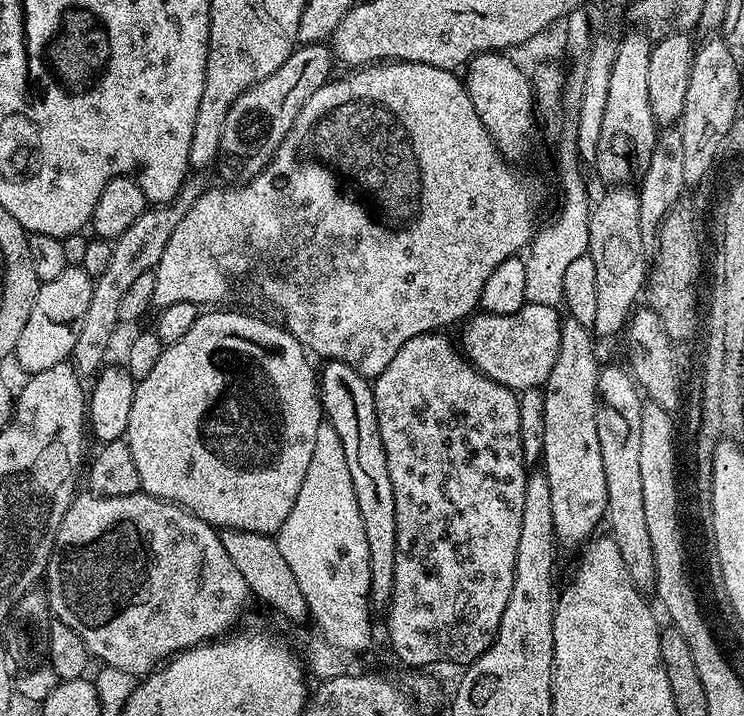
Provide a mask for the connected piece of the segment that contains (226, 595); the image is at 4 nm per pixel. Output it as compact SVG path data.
M143 490L122 498L106 498L91 494L77 495L62 518L62 526L58 526L56 544L52 548L52 556L48 559L46 584L47 580L49 613L66 626L70 626L70 630L74 630L74 634L78 634L78 638L82 638L82 642L86 642L89 653L95 659L97 656L101 660L99 662L101 665L126 670L126 674L137 678L143 678L149 672L155 672L162 662L177 656L180 652L185 652L187 648L206 644L229 635L239 625L236 623L239 622L240 615L247 610L248 600L250 601L246 578L242 578L242 574L235 568L234 562L230 562L230 554L226 554L226 549L222 547L220 532L180 505L171 504L169 500L163 500L157 496L149 496Z

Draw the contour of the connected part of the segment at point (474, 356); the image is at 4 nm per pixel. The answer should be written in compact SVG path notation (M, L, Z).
M530 303L510 314L477 313L463 325L461 351L480 372L514 393L539 388L558 358L558 342L562 342L562 316L558 313L556 308Z

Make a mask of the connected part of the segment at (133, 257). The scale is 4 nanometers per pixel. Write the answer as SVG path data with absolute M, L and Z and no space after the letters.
M195 178L185 180L180 188L180 193L171 204L162 204L149 207L112 245L110 266L101 276L95 277L90 306L86 310L86 319L82 321L82 330L76 335L74 350L70 363L81 377L92 378L101 368L105 367L108 356L108 347L116 336L116 328L120 324L118 309L127 288L136 281L141 274L155 270L162 258L162 250L166 250L166 242L170 242L170 234L174 234L174 226L182 222L186 210L194 206L194 202L202 195L202 187Z

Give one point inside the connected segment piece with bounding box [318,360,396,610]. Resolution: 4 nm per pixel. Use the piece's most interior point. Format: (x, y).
(346, 399)

